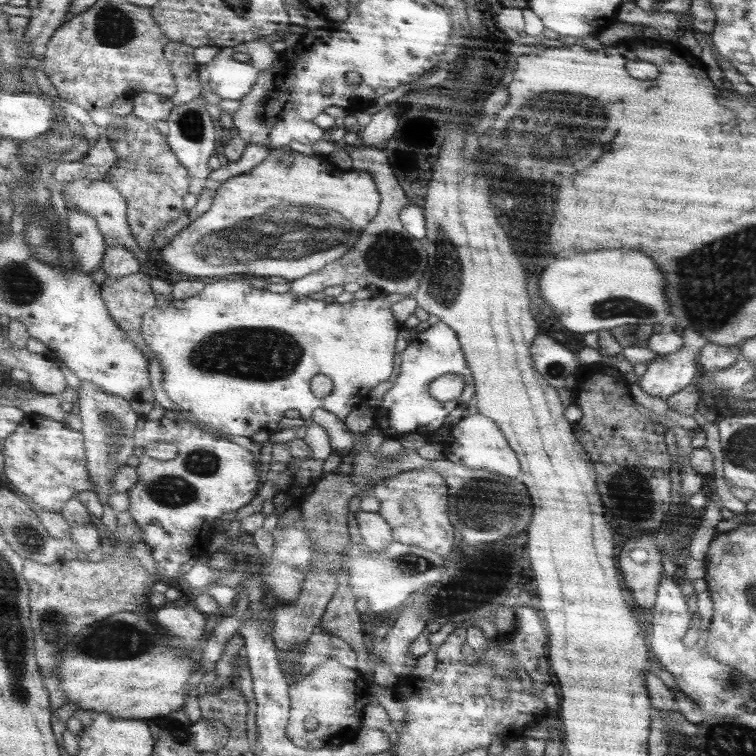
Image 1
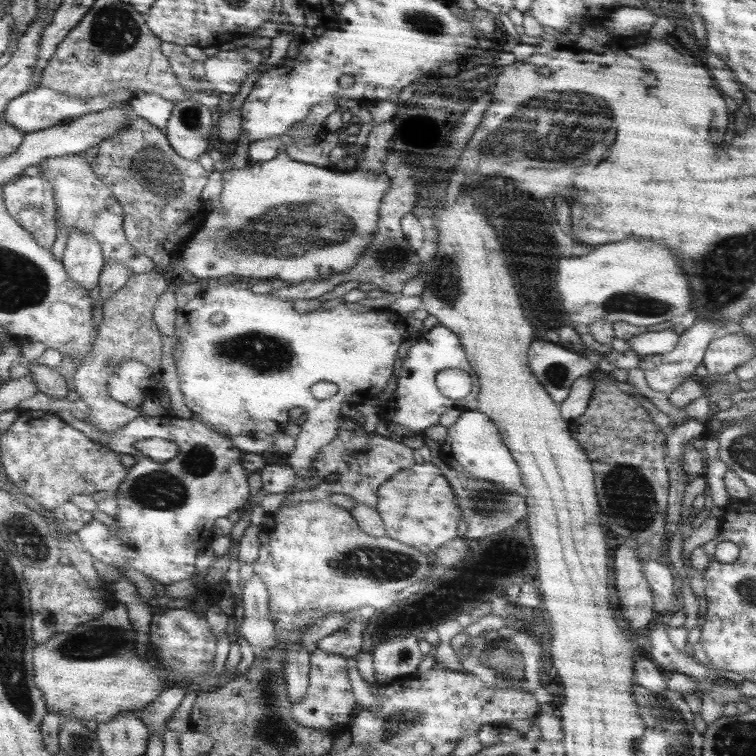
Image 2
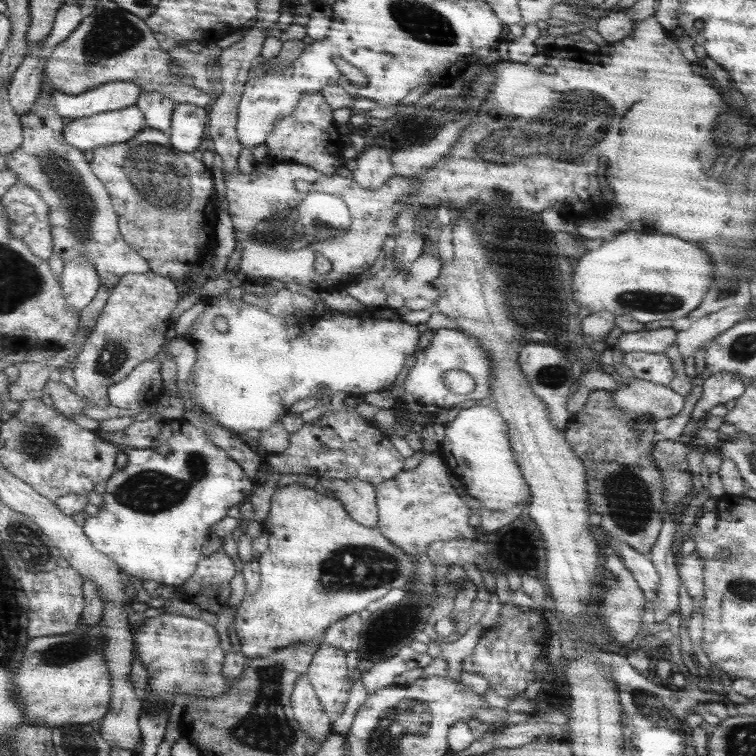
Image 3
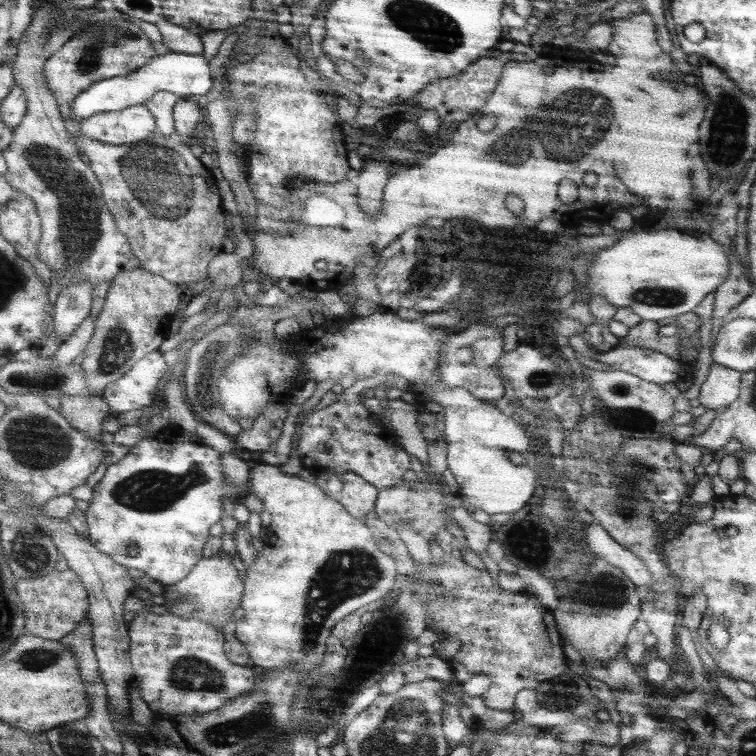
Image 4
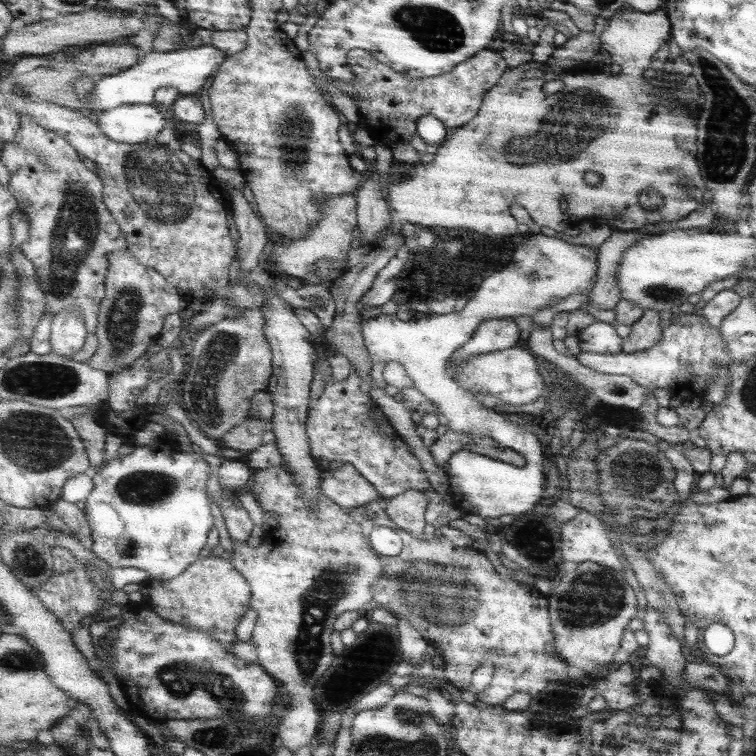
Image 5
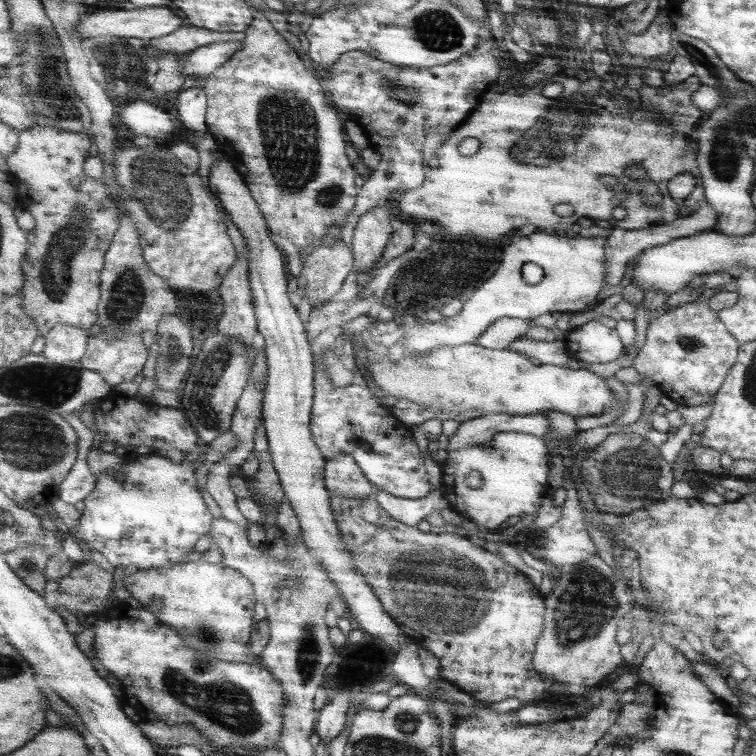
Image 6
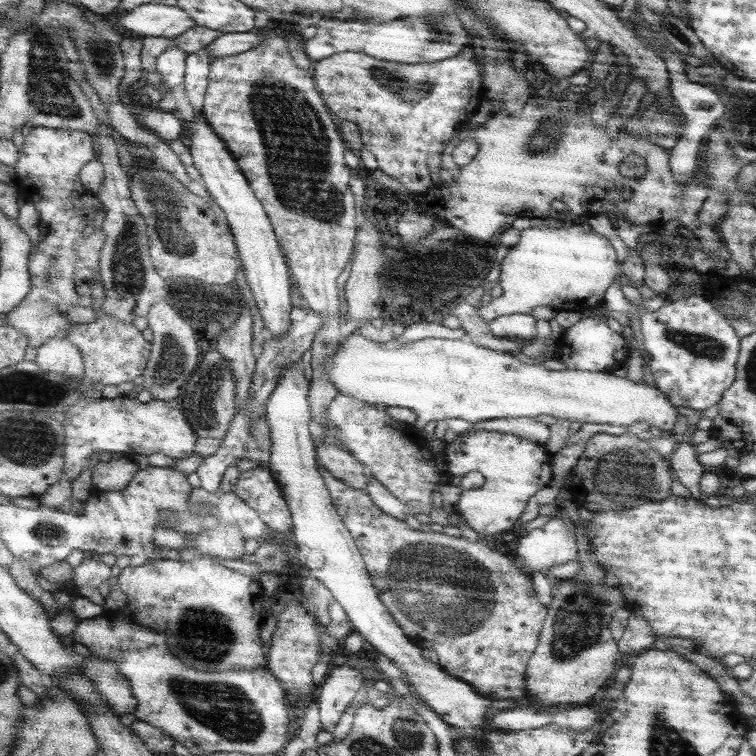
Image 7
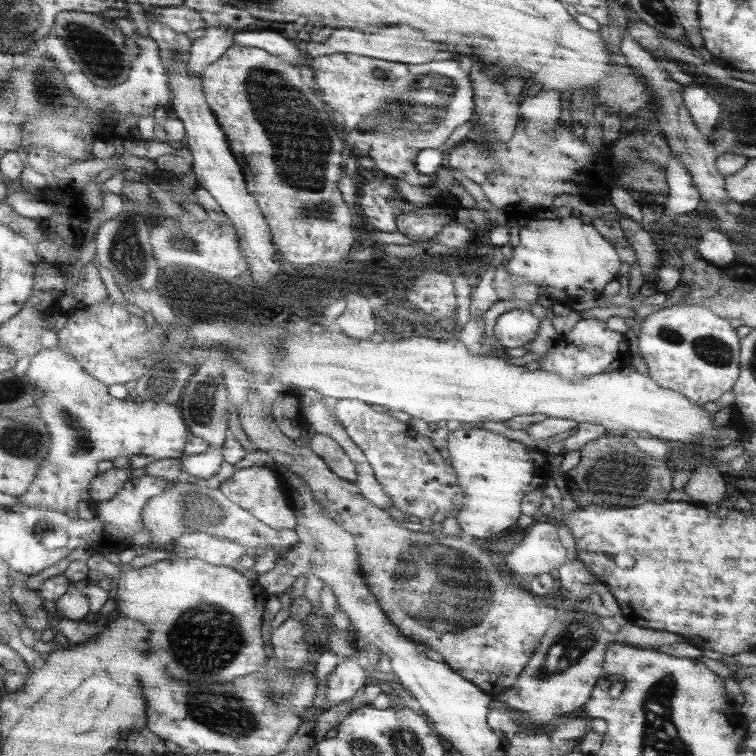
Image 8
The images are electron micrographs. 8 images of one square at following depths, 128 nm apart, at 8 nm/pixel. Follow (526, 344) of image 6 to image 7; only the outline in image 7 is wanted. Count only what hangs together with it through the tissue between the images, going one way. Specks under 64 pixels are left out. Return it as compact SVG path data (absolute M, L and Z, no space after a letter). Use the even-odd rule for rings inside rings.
M463 300L446 308L445 312L459 319L460 328L465 331L470 342L479 347L514 355L526 345L524 342L515 343L514 341L493 338L488 330L488 323L478 315L477 309Z

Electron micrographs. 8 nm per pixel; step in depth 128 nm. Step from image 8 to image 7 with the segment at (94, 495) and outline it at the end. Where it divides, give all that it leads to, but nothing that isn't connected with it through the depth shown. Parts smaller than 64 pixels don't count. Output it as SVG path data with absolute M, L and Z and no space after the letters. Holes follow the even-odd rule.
M132 457L99 462L92 467L92 486L98 491L122 491L133 481L138 468L137 460Z

